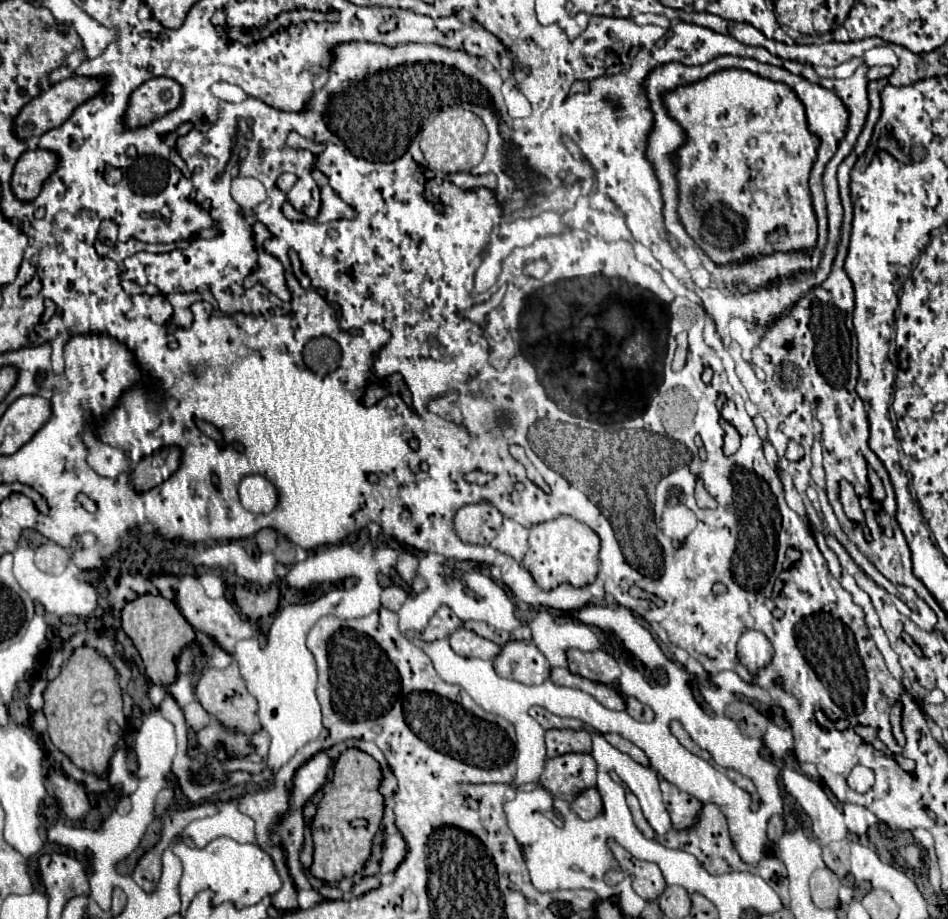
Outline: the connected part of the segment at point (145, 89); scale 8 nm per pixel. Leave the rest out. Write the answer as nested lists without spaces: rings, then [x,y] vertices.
[[[152,77],[130,95],[124,127],[146,127],[182,103],[182,87],[170,77]]]

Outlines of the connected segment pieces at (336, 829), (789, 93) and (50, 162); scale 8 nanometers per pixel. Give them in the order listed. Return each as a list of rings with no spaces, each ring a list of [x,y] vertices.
[[[346,749],[338,761],[334,763],[334,777],[332,777],[332,785],[330,791],[324,793],[322,801],[316,807],[316,815],[312,821],[312,841],[314,841],[314,861],[310,867],[310,873],[322,881],[328,883],[336,883],[342,877],[352,877],[356,871],[360,871],[366,863],[366,859],[370,857],[370,849],[372,849],[372,837],[376,835],[376,831],[380,829],[382,823],[382,795],[378,793],[378,785],[382,781],[380,775],[380,765],[364,751],[360,749]]]
[[[722,69],[706,79],[668,91],[664,95],[664,105],[670,117],[686,133],[684,143],[674,153],[678,165],[676,181],[680,221],[684,225],[702,225],[702,211],[696,211],[696,207],[700,207],[698,203],[702,203],[702,209],[710,213],[710,229],[718,233],[728,247],[734,245],[734,237],[744,241],[744,255],[738,255],[738,263],[758,255],[772,255],[776,251],[802,251],[812,255],[818,239],[818,223],[812,207],[808,175],[816,161],[814,145],[818,149],[820,139],[808,131],[804,105],[798,95],[786,83],[770,81],[744,69]]]
[[[34,149],[34,151],[26,151],[16,167],[14,167],[14,175],[12,175],[12,191],[20,201],[32,201],[44,181],[58,169],[60,157],[54,151],[48,149]]]

